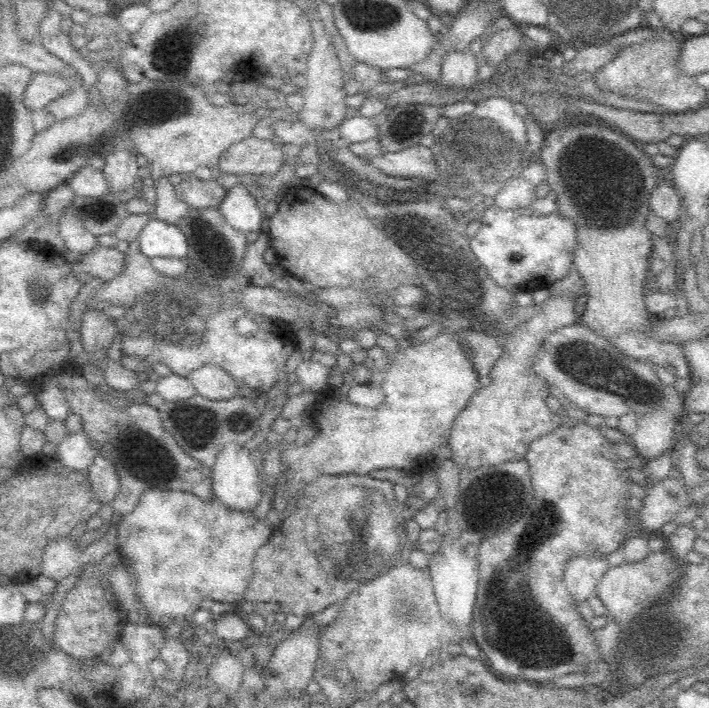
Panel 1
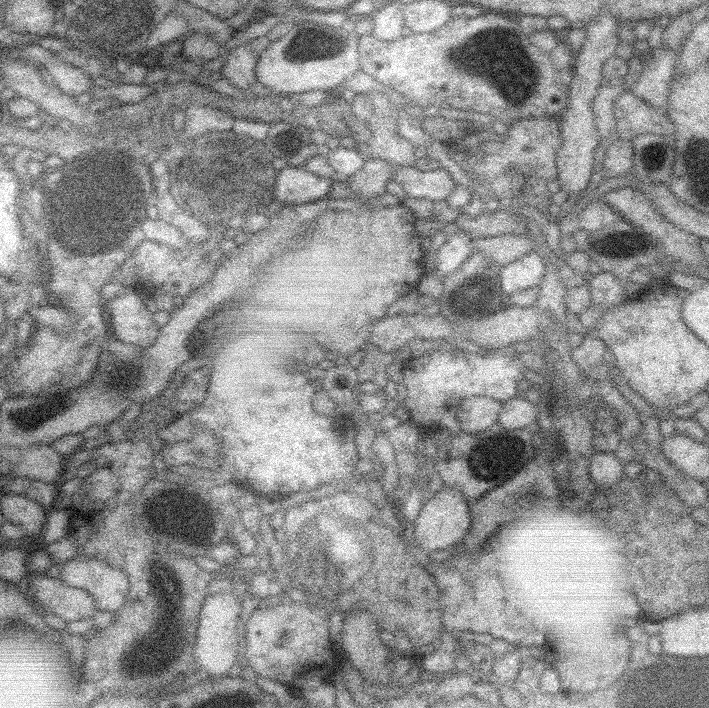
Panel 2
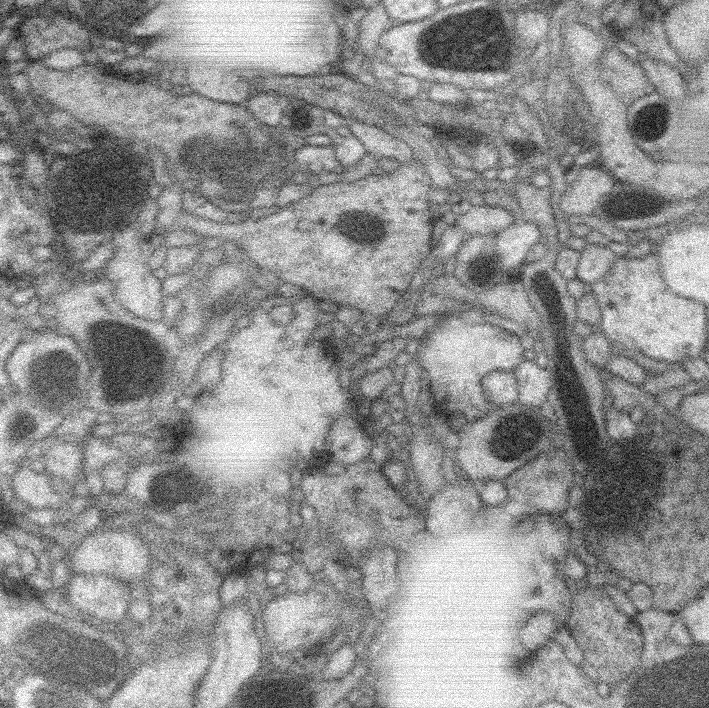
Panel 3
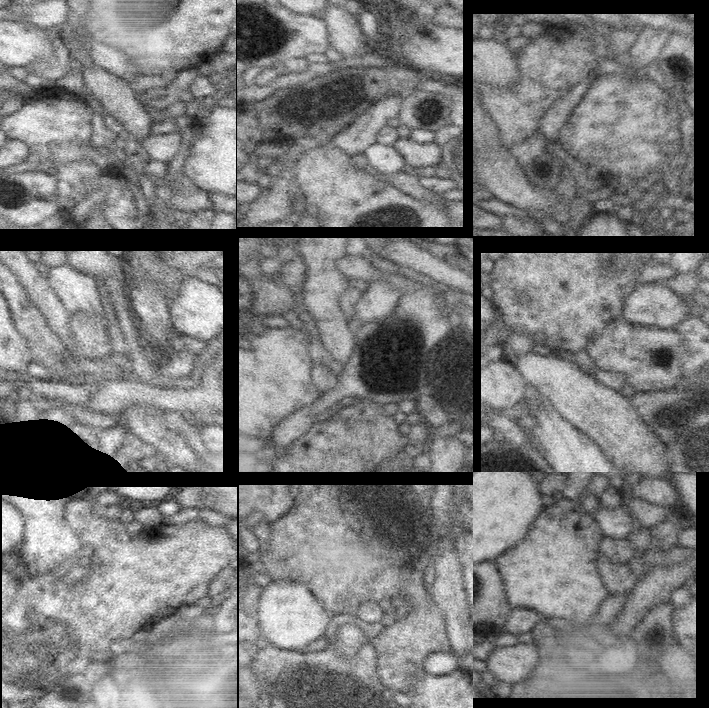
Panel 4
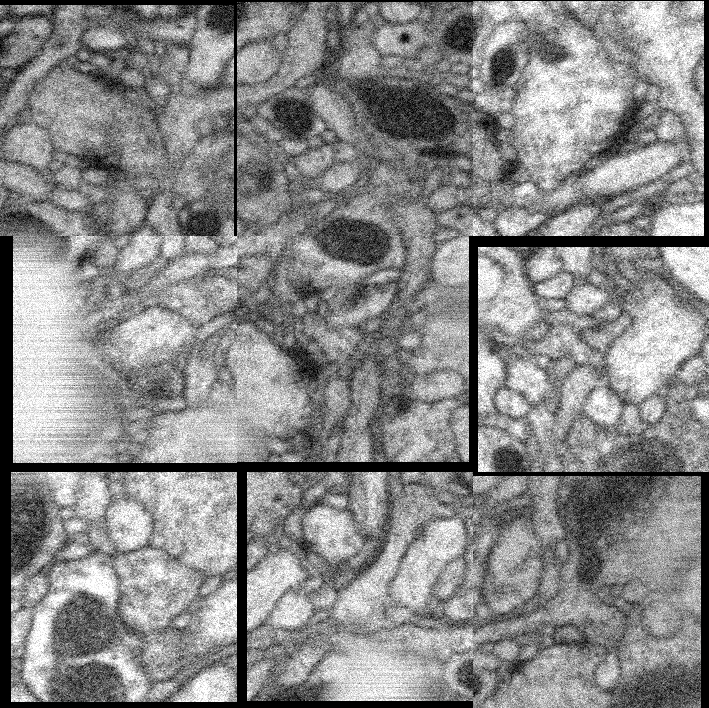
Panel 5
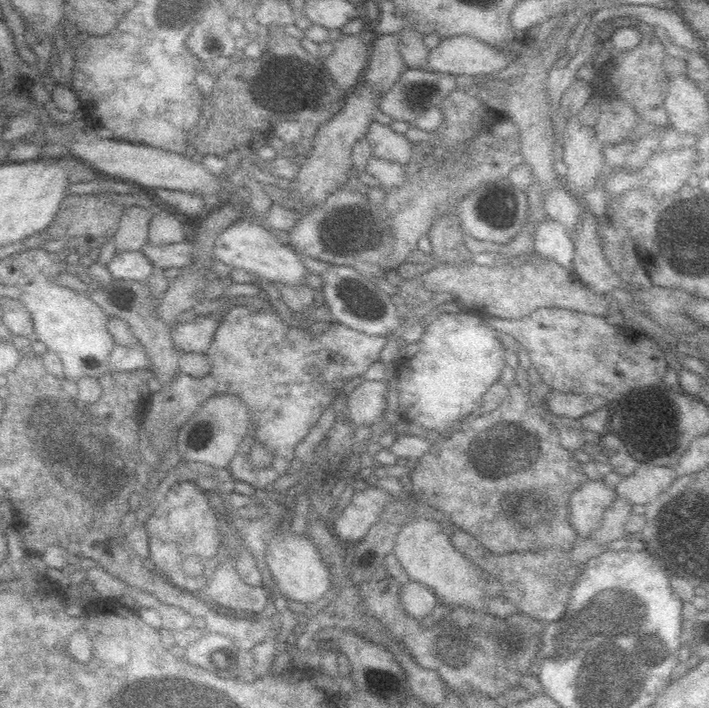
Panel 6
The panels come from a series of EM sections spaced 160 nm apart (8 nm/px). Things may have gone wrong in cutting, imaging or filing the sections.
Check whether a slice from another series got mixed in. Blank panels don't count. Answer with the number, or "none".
none

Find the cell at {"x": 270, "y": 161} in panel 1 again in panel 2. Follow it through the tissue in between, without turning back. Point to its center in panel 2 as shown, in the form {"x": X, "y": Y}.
{"x": 434, "y": 186}

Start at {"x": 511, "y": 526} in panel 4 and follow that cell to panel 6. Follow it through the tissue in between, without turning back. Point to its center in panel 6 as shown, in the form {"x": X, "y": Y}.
{"x": 9, "y": 204}

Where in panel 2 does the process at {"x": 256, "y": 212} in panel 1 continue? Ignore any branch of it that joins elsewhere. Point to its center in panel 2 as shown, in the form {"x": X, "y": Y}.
{"x": 458, "y": 248}

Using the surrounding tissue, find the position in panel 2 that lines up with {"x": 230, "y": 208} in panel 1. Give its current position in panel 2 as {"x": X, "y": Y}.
{"x": 467, "y": 236}

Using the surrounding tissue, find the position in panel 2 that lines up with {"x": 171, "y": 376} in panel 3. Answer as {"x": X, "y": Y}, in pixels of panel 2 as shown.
{"x": 157, "y": 403}

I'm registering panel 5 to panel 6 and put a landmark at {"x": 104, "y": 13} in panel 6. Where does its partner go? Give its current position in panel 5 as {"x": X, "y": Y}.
{"x": 609, "y": 46}

